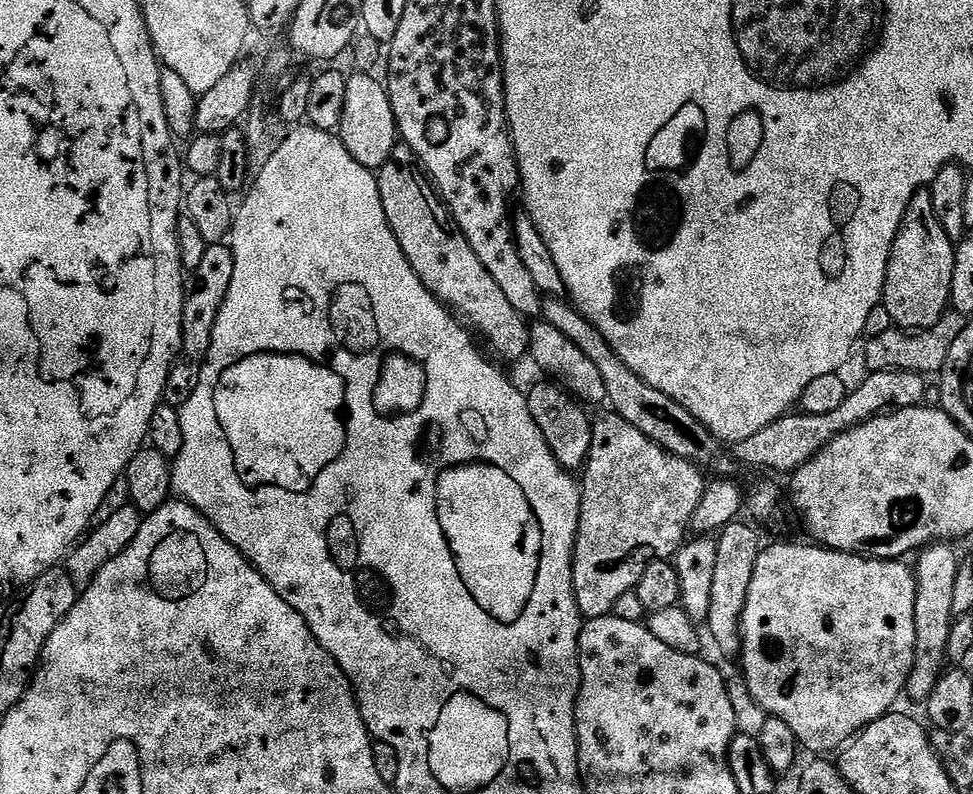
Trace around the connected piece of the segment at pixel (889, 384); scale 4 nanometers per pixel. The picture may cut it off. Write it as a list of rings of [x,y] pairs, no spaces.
[[[869,372],[862,386],[849,392],[842,406],[830,410],[830,414],[810,414],[800,410],[778,418],[766,426],[766,430],[758,430],[751,438],[734,445],[736,456],[744,464],[752,468],[765,468],[768,472],[797,472],[806,462],[813,460],[835,436],[858,426],[862,422],[872,420],[895,412],[897,408],[918,408],[925,403],[924,395],[928,388],[924,385],[925,377],[919,372]]]

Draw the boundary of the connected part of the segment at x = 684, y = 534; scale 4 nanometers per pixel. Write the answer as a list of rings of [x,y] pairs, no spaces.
[[[605,411],[605,416],[595,417],[591,421],[592,433],[590,434],[590,448],[588,457],[582,467],[582,487],[580,489],[580,525],[576,531],[576,548],[572,552],[572,592],[576,596],[576,605],[580,608],[581,617],[591,618],[594,616],[607,616],[611,613],[614,602],[622,598],[622,594],[634,592],[642,574],[646,574],[646,566],[650,566],[656,560],[671,561],[676,555],[676,551],[689,539],[694,510],[698,510],[698,502],[702,502],[702,494],[706,487],[706,479],[699,467],[692,464],[686,458],[678,458],[662,446],[650,442],[642,430],[634,430],[626,418],[619,416],[617,412]]]

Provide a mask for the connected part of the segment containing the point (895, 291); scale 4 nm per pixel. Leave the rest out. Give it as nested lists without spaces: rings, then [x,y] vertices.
[[[919,189],[909,200],[899,233],[892,244],[891,256],[887,264],[887,276],[884,279],[882,305],[887,308],[893,323],[903,331],[935,329],[951,301],[953,270],[956,265],[955,243],[949,238],[943,226],[933,195],[925,190]]]

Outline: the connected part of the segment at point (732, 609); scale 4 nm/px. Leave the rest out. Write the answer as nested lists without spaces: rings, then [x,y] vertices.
[[[730,523],[718,533],[718,562],[714,566],[714,587],[710,590],[710,614],[706,621],[706,632],[708,628],[713,642],[726,655],[734,657],[740,650],[740,619],[746,606],[746,594],[750,594],[750,578],[754,578],[754,566],[762,551],[757,529],[751,523],[740,523]]]

